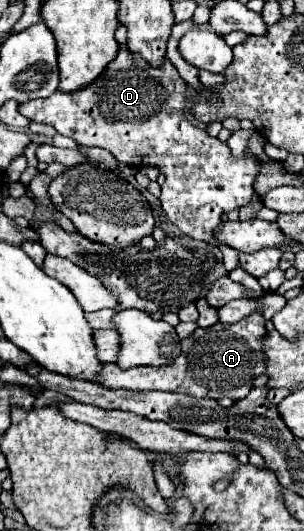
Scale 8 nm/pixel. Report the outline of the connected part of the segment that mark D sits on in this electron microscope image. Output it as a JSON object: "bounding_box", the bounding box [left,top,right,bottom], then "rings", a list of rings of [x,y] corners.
{"bounding_box":[18,45,262,245],"rings":[[[120,45],[118,55],[112,59],[112,63],[108,63],[104,73],[88,87],[82,87],[72,93],[54,91],[46,99],[32,99],[32,101],[20,103],[18,109],[30,121],[48,123],[60,135],[74,139],[78,145],[108,149],[116,157],[116,161],[122,165],[128,165],[128,167],[156,165],[166,178],[161,186],[159,197],[166,217],[184,235],[218,245],[214,231],[222,225],[222,219],[220,219],[222,213],[230,213],[232,209],[240,209],[250,203],[254,195],[254,181],[260,173],[262,161],[254,157],[252,153],[234,157],[226,143],[222,143],[218,137],[212,137],[206,129],[192,125],[184,115],[186,93],[188,93],[188,85],[178,75],[170,59],[164,59],[160,67],[154,67],[148,61],[144,61],[140,55],[134,55],[126,45]]]}

